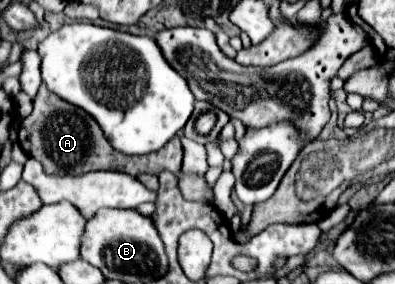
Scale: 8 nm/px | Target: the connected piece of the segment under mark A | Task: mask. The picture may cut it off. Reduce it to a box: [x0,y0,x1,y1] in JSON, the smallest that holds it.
[18,84,212,204]

